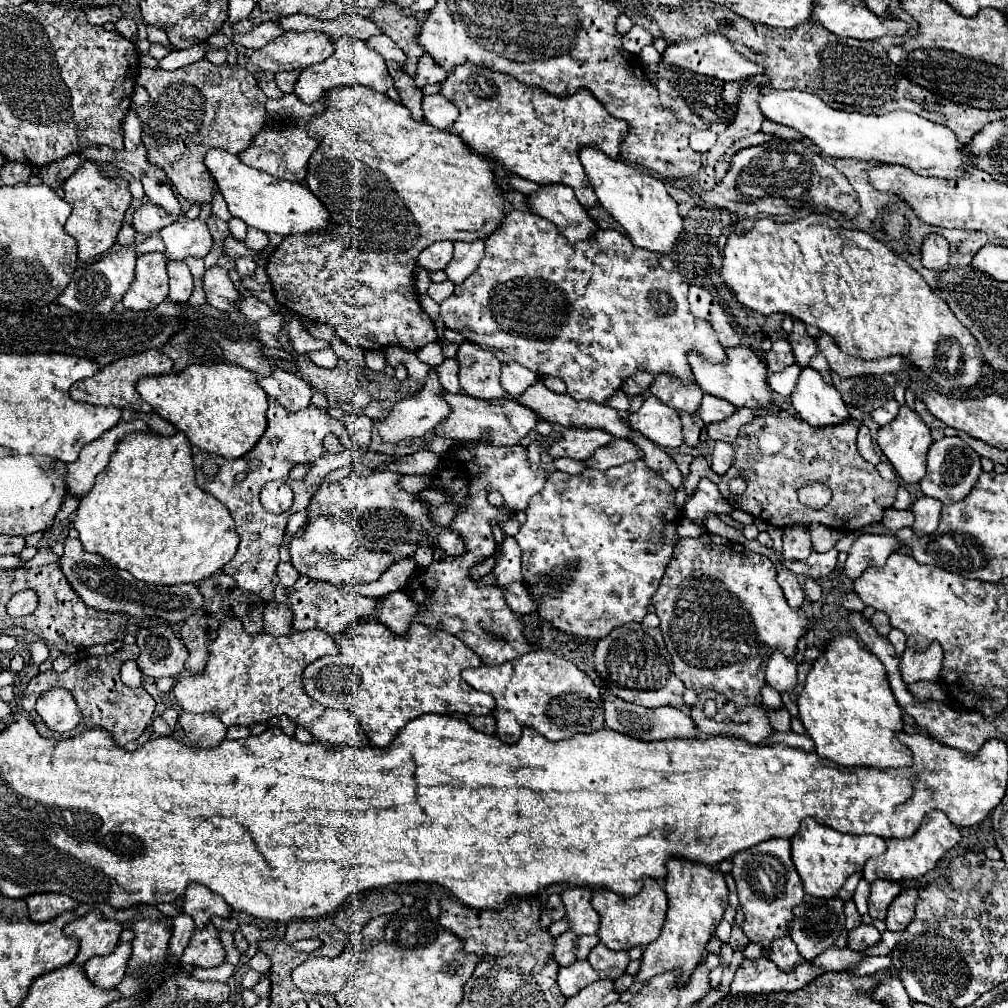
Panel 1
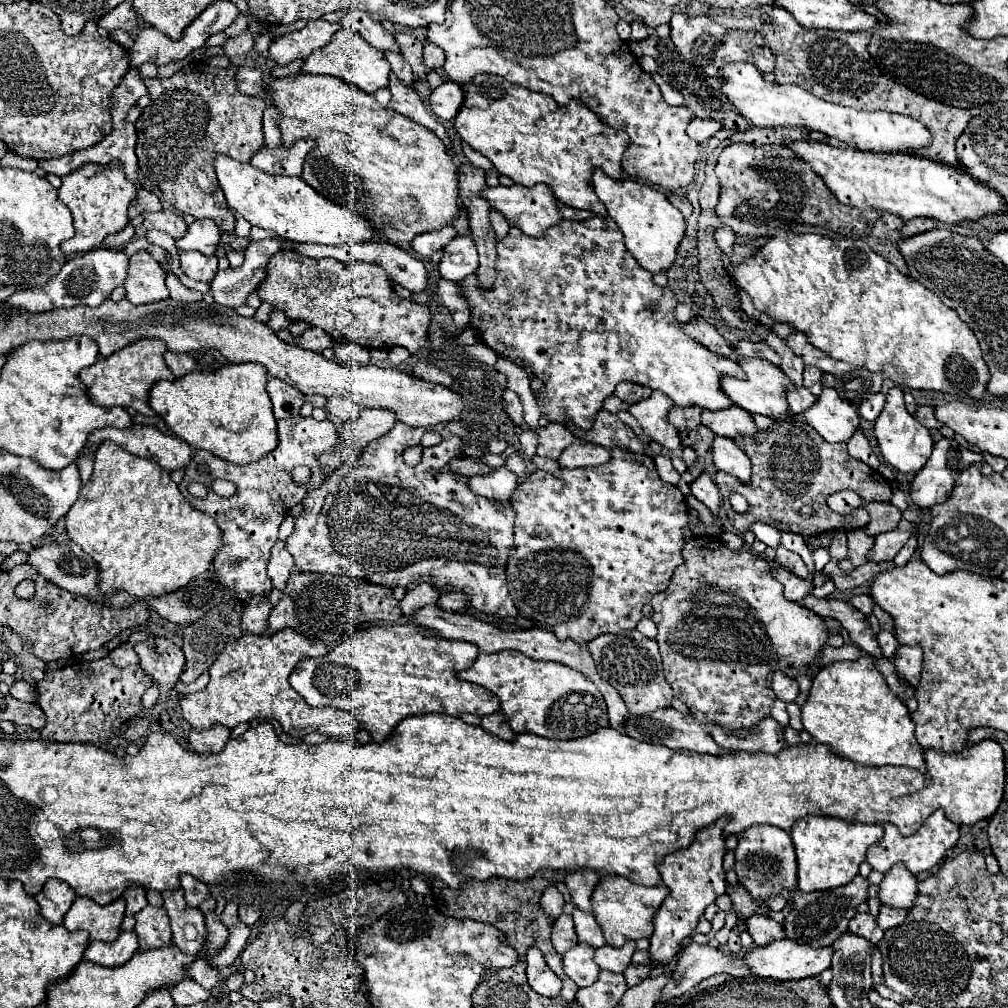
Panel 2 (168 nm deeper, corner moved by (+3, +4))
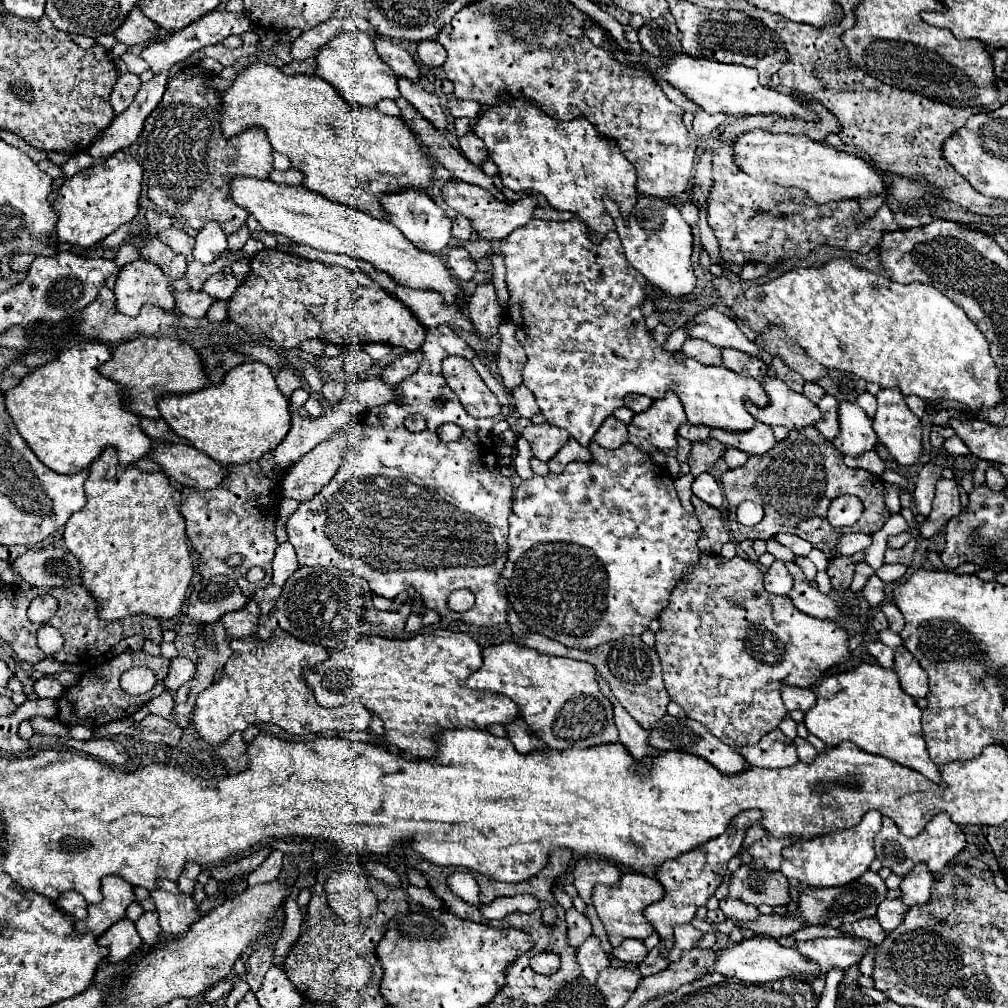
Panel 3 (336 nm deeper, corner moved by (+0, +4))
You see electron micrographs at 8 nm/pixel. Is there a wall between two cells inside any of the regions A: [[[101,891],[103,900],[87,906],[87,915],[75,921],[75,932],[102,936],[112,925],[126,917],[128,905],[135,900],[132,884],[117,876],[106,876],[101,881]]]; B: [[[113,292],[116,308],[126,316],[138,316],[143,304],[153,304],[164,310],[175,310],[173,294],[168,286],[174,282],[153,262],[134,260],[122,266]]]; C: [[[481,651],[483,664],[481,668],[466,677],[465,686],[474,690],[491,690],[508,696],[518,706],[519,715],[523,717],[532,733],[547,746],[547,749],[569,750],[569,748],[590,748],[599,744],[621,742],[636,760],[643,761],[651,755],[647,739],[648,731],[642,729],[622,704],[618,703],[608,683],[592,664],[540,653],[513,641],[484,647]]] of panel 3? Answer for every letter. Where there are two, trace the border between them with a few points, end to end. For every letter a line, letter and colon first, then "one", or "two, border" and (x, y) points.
A: one
B: one
C: two, border (596, 670), (594, 677), (599, 689), (612, 706), (612, 719), (619, 741)

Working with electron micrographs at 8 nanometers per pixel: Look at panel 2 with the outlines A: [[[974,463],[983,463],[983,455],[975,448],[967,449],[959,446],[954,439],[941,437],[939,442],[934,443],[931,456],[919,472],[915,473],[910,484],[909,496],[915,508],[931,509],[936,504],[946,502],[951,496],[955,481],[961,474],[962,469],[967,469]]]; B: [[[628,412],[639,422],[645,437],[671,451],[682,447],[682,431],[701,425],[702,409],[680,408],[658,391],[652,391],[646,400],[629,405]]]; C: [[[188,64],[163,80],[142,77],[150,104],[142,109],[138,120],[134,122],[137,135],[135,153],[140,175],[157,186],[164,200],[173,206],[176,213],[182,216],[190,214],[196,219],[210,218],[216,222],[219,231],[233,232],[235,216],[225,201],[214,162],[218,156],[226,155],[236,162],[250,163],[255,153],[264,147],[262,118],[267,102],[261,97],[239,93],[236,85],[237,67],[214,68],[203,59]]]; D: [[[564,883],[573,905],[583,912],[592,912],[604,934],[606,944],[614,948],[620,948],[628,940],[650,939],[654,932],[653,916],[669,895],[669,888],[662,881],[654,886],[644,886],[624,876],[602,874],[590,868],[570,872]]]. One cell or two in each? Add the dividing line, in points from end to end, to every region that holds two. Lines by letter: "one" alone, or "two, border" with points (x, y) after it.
A: one
B: two, border (674, 405), (668, 411), (667, 418), (679, 433)
C: one
D: two, border (603, 874), (590, 895), (592, 911)

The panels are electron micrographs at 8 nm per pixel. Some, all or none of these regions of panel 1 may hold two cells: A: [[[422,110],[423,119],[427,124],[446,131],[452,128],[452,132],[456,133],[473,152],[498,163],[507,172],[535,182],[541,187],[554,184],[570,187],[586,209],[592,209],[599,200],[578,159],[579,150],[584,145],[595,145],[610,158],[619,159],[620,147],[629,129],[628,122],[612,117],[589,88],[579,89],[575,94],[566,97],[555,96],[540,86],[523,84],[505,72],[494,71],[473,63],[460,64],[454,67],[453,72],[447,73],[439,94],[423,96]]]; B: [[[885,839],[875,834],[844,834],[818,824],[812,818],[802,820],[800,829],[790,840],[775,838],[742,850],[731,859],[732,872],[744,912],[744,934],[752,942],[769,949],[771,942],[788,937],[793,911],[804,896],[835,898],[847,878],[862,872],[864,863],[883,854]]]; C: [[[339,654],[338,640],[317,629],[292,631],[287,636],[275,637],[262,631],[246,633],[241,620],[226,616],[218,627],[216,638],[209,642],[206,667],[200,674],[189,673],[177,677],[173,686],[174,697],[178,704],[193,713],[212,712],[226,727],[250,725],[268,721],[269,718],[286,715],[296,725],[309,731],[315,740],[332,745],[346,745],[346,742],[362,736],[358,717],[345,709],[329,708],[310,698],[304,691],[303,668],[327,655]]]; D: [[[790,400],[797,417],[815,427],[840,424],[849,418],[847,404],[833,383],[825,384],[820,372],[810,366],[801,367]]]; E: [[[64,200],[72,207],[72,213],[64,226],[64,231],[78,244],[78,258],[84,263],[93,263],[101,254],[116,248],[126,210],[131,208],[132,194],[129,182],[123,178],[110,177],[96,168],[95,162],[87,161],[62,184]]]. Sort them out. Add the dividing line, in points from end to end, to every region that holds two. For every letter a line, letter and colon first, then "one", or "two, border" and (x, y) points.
A: two, border (439, 93), (445, 96), (458, 110), (458, 115), (453, 121), (452, 127)
B: two, border (790, 840), (790, 859), (801, 879), (805, 894)
C: one
D: one
E: one

